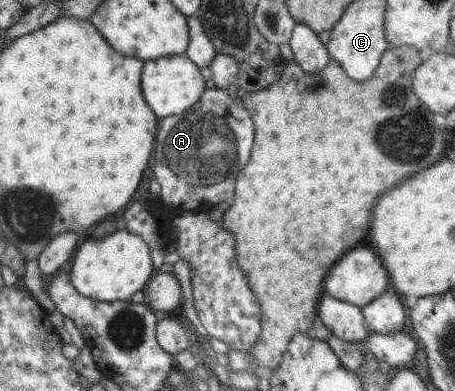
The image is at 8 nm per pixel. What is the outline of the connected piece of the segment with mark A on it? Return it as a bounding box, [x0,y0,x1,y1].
[153,88,254,213]

